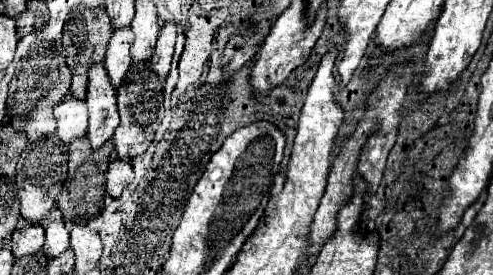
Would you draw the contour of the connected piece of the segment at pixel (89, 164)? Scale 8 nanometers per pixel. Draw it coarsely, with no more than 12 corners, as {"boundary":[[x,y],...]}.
{"boundary":[[69,143],[69,175],[57,197],[65,221],[85,225],[101,211],[115,145]]}

